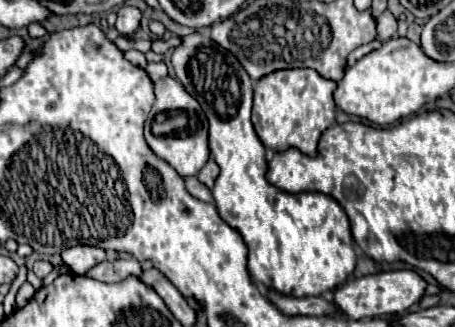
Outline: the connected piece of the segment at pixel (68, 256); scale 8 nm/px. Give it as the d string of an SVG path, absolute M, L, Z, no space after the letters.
M71 247L71 249L65 249L61 257L63 257L63 263L71 267L73 273L83 275L93 265L105 261L105 251L101 251L99 247Z

